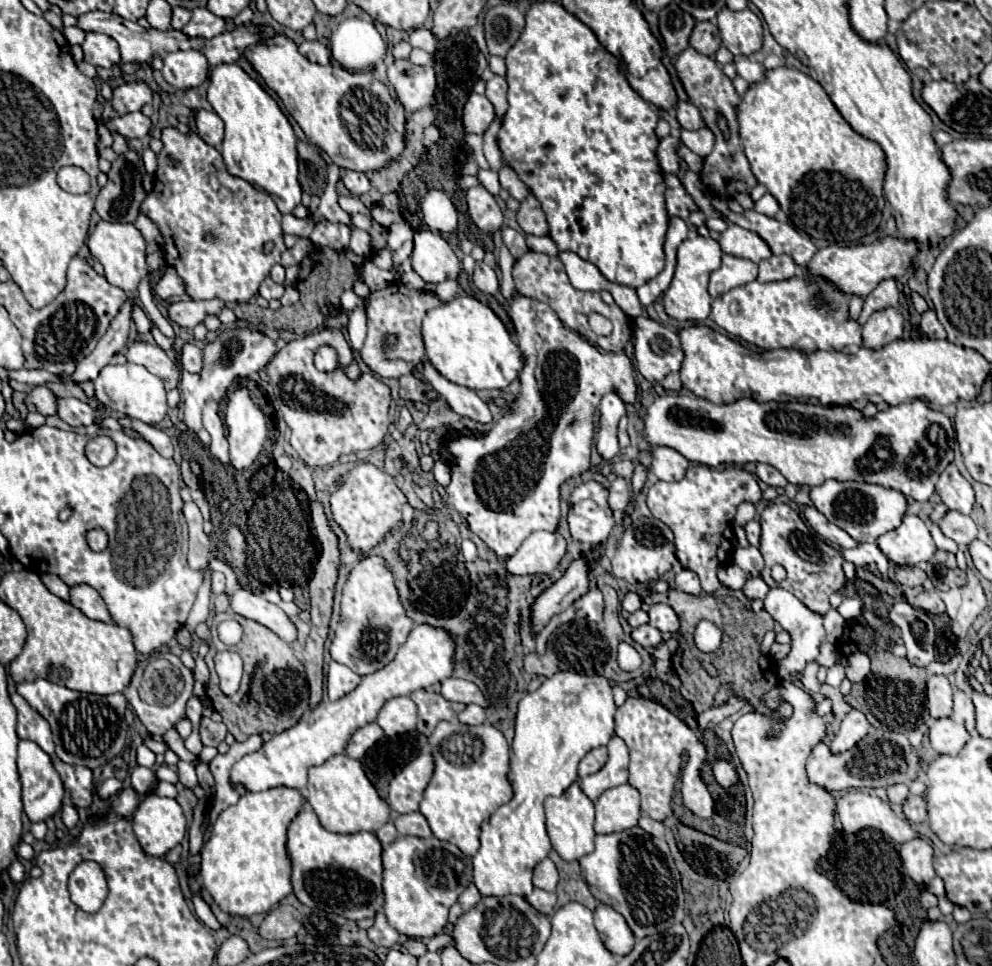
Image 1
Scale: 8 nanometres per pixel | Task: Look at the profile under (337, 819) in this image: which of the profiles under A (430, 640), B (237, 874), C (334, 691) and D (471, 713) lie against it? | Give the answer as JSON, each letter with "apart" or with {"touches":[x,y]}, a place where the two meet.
{"A":{"touches":[317,765]},"B":{"touches":[305,798]},"C":"apart","D":"apart"}

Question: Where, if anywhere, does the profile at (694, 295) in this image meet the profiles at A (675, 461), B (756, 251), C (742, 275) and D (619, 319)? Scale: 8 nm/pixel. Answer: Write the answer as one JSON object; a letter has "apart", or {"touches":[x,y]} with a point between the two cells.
{"A":"apart","B":{"touches":[720,247]},"C":{"touches":[709,277]},"D":"apart"}

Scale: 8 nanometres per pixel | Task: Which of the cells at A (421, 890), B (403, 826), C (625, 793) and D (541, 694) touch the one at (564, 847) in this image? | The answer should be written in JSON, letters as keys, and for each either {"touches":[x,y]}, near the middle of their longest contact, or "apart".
{"A":"apart","B":"apart","C":{"touches":[594,818]},"D":{"touches":[544,811]}}

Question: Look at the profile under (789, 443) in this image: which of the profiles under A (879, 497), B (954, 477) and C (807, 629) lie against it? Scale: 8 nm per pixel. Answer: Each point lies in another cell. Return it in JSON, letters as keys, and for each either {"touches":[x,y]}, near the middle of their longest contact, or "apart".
{"A":{"touches":[859,481]},"B":{"touches":[940,474]},"C":"apart"}

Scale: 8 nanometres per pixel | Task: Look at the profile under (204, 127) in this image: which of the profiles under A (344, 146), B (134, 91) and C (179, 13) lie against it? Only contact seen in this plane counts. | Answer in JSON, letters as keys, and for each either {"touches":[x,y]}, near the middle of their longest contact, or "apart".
{"A":"apart","B":"apart","C":"apart"}

